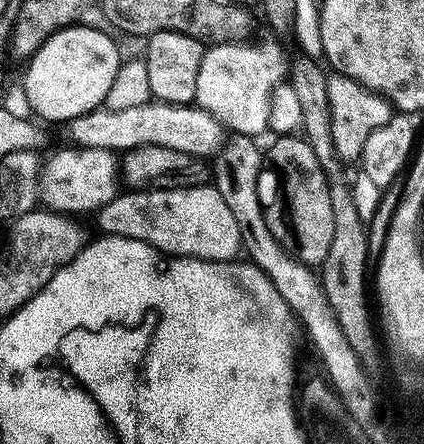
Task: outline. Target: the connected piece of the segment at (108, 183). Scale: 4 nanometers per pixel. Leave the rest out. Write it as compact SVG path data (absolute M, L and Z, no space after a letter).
M73 149L58 151L45 160L40 180L40 199L49 210L67 217L82 217L88 211L98 213L120 195L120 159L113 151L104 149Z

